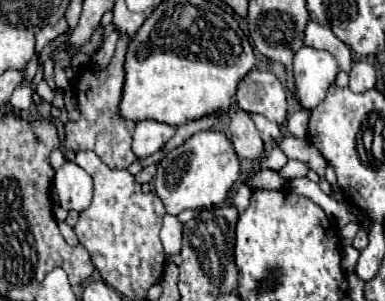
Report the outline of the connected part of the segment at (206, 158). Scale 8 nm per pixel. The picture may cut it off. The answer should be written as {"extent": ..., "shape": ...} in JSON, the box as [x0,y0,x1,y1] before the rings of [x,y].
{"extent":[154,130,240,216],"shape":[[[204,130],[194,134],[182,146],[170,150],[162,158],[162,162],[158,164],[158,172],[154,176],[154,188],[166,212],[178,216],[186,208],[200,210],[224,202],[238,174],[240,174],[240,162],[226,134]]]}

